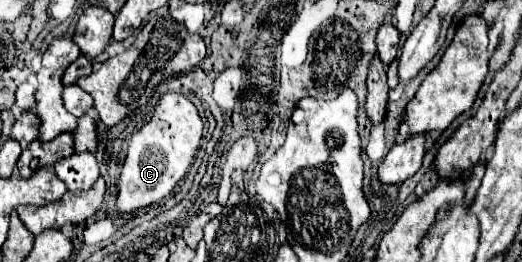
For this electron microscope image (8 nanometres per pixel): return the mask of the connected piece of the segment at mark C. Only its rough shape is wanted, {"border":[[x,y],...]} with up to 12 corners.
{"border":[[165,94],[129,138],[119,214],[161,204],[187,174],[203,122]]}

